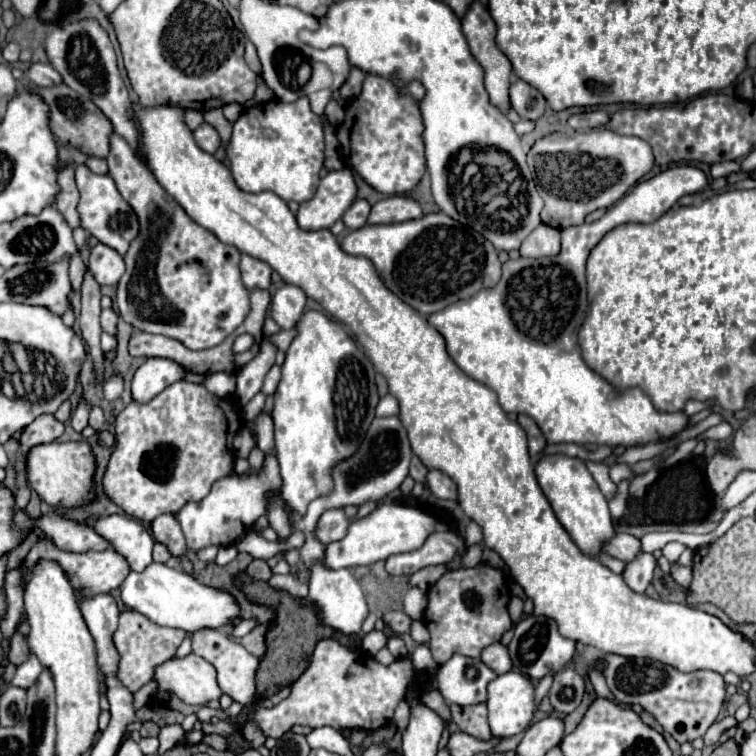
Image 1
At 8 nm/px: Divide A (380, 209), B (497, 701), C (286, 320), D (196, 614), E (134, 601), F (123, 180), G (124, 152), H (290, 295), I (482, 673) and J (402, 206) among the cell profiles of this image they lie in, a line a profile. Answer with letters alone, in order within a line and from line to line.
A J
B
C H
D E
F G
I

